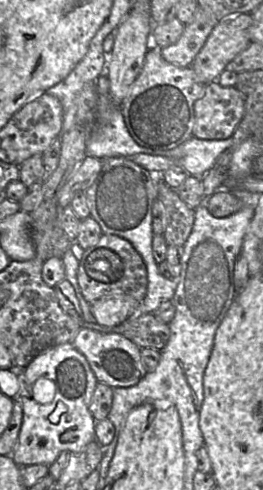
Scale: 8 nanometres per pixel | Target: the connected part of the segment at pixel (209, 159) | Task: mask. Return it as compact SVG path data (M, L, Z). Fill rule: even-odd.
M191 137L181 145L167 151L151 149L151 155L166 156L183 167L190 176L201 179L217 162L218 157L234 145L233 138L224 140L203 140Z

